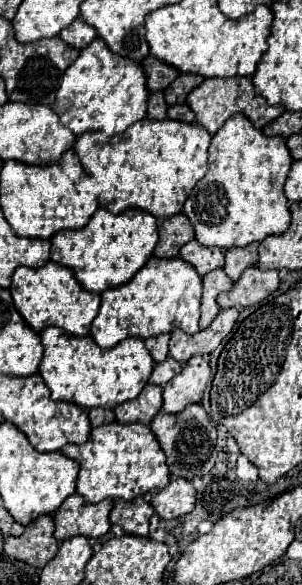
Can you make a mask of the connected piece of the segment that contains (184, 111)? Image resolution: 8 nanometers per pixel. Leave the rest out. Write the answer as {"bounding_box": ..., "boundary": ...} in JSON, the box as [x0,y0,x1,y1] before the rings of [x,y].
{"bounding_box":[168,104,194,124],"boundary":[[[178,104],[178,106],[170,106],[168,108],[168,118],[190,124],[190,122],[194,122],[194,112],[186,104]]]}

